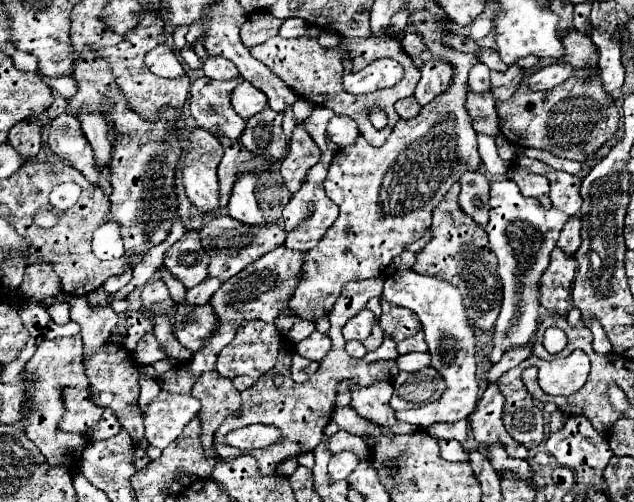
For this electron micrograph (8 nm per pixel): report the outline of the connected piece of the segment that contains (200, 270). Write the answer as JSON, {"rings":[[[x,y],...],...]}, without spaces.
{"rings":[[[196,230],[186,232],[164,256],[164,268],[178,278],[186,288],[194,288],[208,278],[210,256],[202,248],[200,236]]]}

